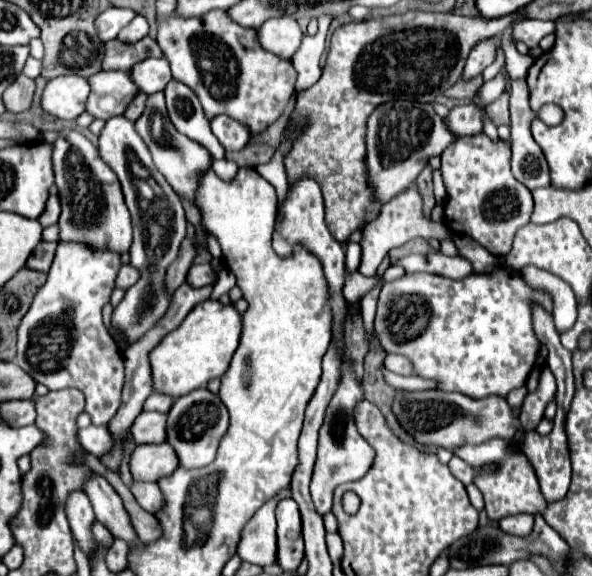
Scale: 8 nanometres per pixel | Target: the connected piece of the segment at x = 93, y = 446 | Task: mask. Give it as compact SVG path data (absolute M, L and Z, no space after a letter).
M88 426L78 432L78 438L80 438L80 444L90 454L94 454L98 460L102 460L106 454L110 454L112 446L114 446L114 438L112 438L112 432L108 430L108 426Z

